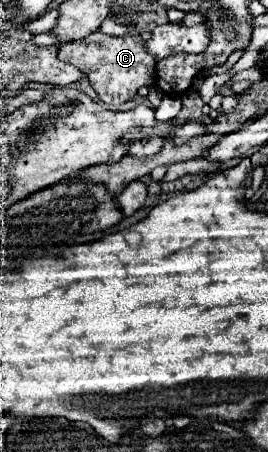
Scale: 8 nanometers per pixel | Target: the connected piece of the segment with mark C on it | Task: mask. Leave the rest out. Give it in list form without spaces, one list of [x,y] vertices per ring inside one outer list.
[[[94,32],[80,42],[70,42],[70,44],[60,46],[58,48],[58,60],[80,68],[88,76],[88,80],[90,80],[92,88],[96,90],[96,94],[100,96],[100,100],[104,104],[108,104],[110,108],[132,100],[142,86],[154,84],[156,62],[146,52],[146,42],[136,32],[134,32],[134,36],[126,34],[124,38]]]

